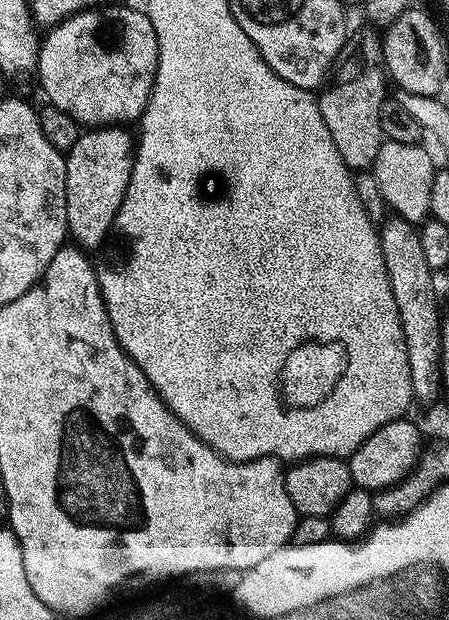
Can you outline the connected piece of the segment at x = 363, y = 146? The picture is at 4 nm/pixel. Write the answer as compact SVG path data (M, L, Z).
M365 31L355 40L354 37L347 39L328 83L317 97L324 126L328 126L328 134L332 134L336 150L340 150L340 158L344 158L348 167L358 174L373 169L376 154L380 154L384 139L380 130L380 106L388 98L388 74L382 58L382 41L373 31Z

